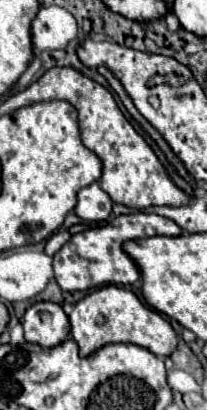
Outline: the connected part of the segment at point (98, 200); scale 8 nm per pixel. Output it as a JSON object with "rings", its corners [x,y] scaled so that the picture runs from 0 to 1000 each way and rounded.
{"rings":[[[435,446],[377,466],[357,520],[406,539],[502,539],[541,520],[541,485],[502,461],[483,461],[473,446]]]}

